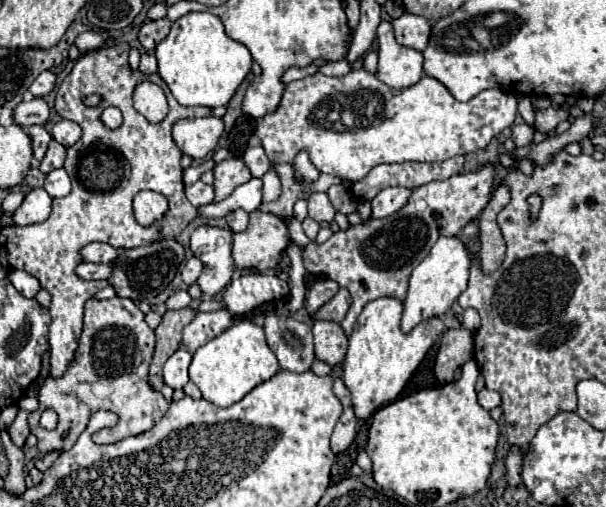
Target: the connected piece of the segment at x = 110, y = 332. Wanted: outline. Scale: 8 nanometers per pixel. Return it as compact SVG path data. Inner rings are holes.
M120 297L106 299L106 301L90 299L84 307L84 329L82 329L82 337L80 337L80 345L78 345L74 361L70 363L64 377L60 377L60 379L48 377L44 381L40 395L38 395L40 409L30 413L30 417L28 417L30 431L38 439L36 447L42 453L52 453L52 451L64 453L64 451L68 451L76 443L80 433L86 429L90 415L98 409L110 409L120 417L120 421L118 421L119 441L128 435L138 435L138 433L152 429L152 425L156 425L164 417L164 413L168 411L168 405L170 405L162 395L156 395L156 391L152 391L152 387L148 385L148 365L150 365L152 353L154 353L154 331L146 325L144 313L134 305L132 299L120 299ZM46 409L54 409L60 417L58 427L54 431L46 431L38 423L42 411L46 411Z

